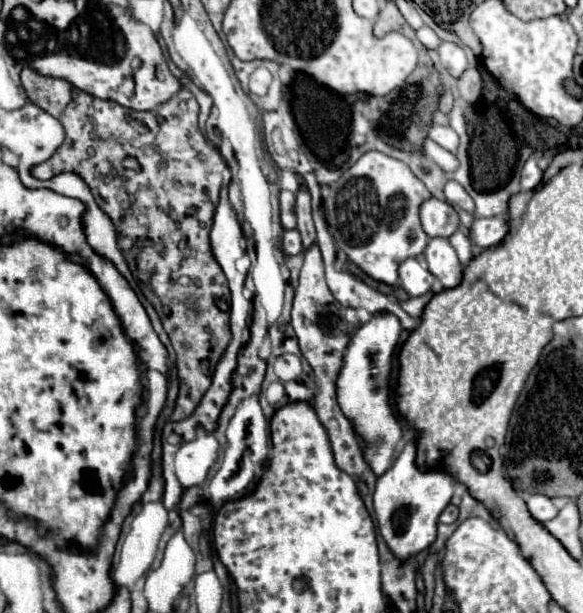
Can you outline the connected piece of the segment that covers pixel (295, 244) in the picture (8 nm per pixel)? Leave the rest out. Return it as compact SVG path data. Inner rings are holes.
M296 228L284 232L282 250L284 250L284 254L300 254L302 252L302 240L300 240L300 234Z

